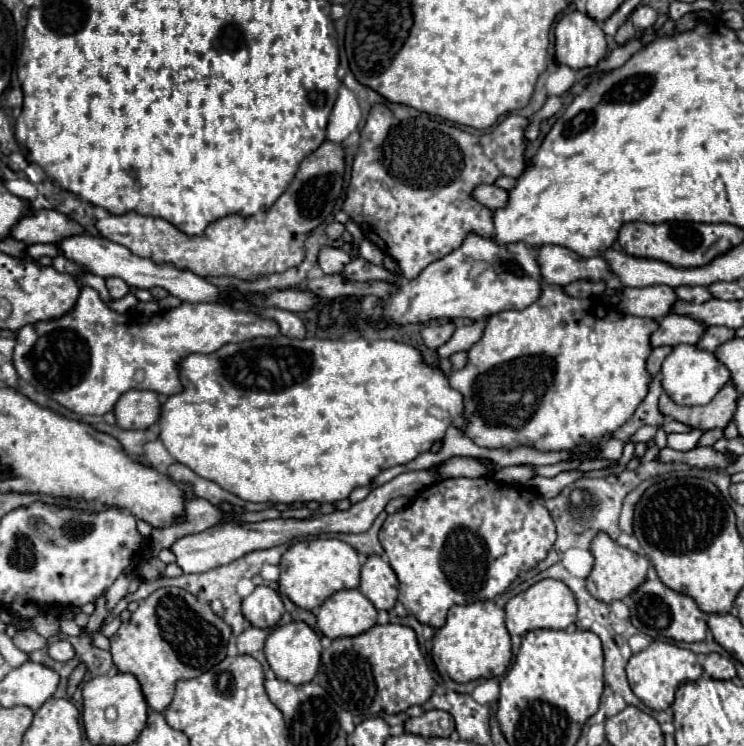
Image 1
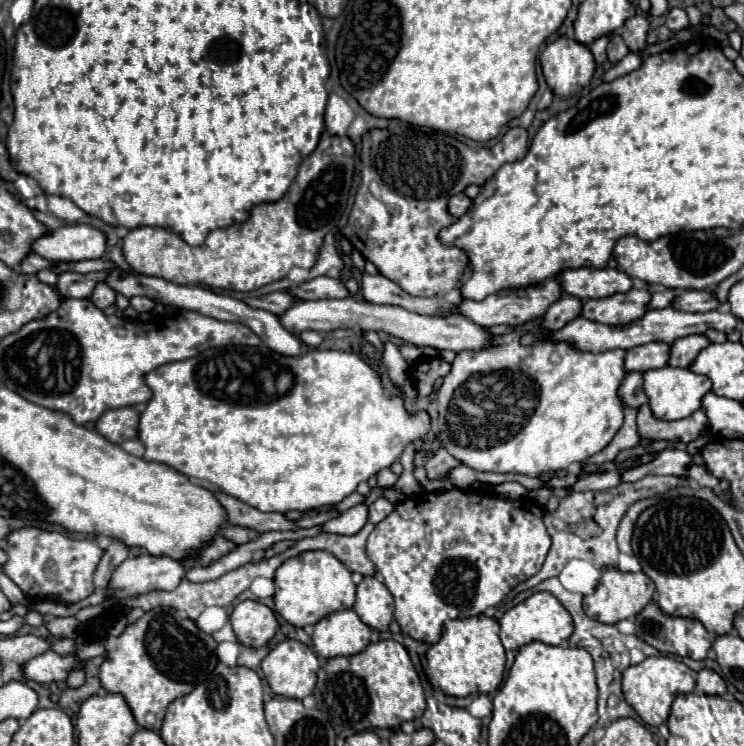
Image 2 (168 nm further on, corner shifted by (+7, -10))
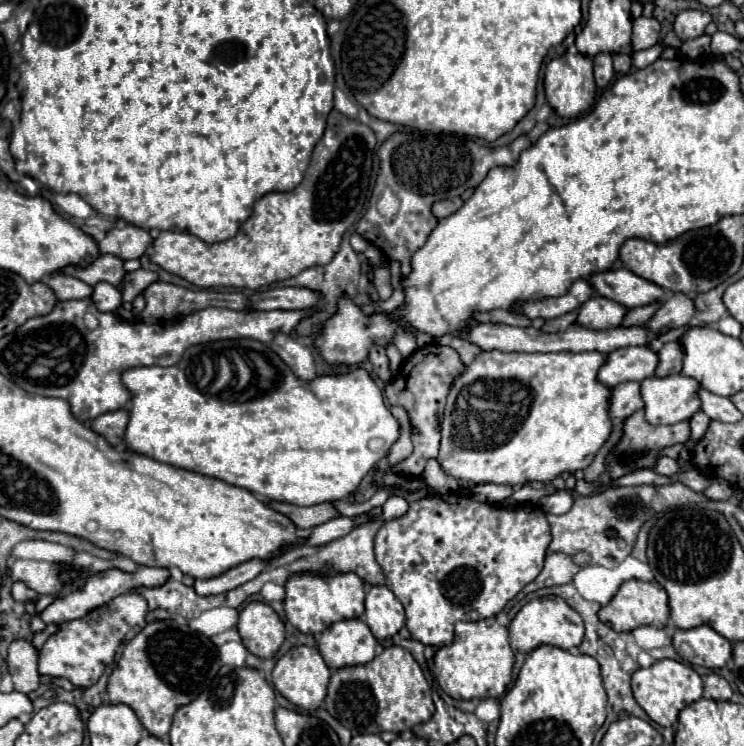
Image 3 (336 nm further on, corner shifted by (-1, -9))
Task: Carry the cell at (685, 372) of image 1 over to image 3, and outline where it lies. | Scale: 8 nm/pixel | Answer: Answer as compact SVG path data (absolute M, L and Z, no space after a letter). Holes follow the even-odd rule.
M676 374L666 378L646 378L640 382L648 424L676 424L700 410L700 384L694 378Z

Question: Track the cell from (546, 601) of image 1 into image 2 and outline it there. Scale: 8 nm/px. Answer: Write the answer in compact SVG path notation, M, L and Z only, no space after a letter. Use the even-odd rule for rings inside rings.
M546 591L530 595L526 601L518 603L510 611L506 611L498 623L502 629L500 631L502 645L510 651L516 651L530 641L542 641L548 645L562 645L564 641L568 641L568 637L574 631L570 613L564 609L564 605L552 593L546 593Z

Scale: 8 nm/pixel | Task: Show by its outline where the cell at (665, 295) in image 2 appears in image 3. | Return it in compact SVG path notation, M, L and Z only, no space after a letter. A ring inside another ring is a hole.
M646 304L646 306L638 306L638 308L630 308L624 314L622 326L642 326L648 322L648 318L652 318L652 314L660 308L660 304Z

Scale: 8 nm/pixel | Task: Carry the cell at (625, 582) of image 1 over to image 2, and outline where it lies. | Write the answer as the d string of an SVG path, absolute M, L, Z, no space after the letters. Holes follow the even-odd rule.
M608 567L602 571L602 577L594 593L584 597L584 611L588 617L600 623L614 625L616 621L634 617L648 601L652 601L652 595L654 595L654 583L644 573L624 573L616 567Z

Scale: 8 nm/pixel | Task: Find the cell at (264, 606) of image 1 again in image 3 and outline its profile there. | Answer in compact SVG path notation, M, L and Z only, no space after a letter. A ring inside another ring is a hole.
M250 602L238 620L242 644L258 658L272 658L284 642L284 624L266 602Z

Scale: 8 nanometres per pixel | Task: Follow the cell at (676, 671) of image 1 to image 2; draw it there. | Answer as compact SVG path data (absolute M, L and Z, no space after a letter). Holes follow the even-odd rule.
M666 655L646 657L642 663L630 665L622 673L622 693L626 701L634 707L634 711L642 717L644 723L656 727L668 719L674 697L680 693L692 693L694 685L696 681L692 677L692 671L680 659L672 659Z

